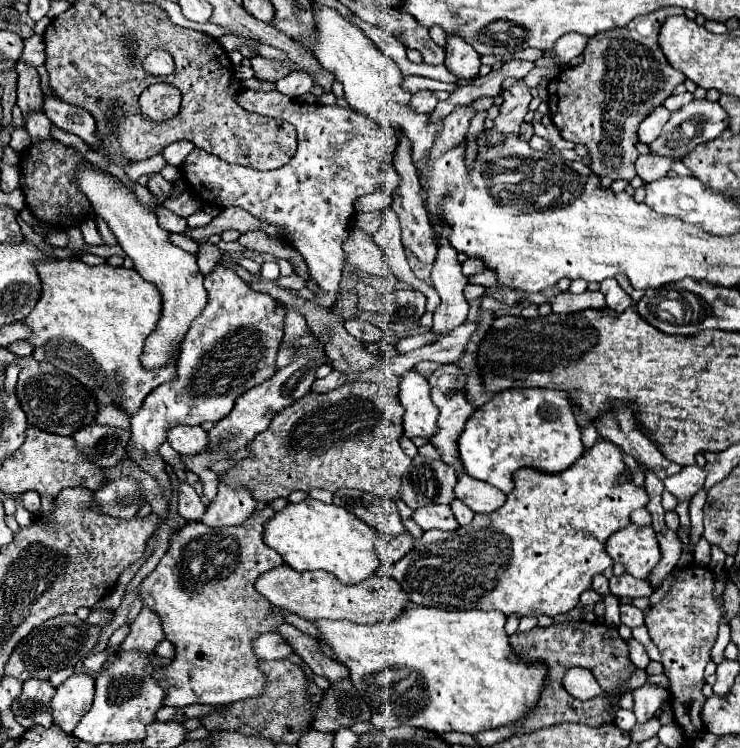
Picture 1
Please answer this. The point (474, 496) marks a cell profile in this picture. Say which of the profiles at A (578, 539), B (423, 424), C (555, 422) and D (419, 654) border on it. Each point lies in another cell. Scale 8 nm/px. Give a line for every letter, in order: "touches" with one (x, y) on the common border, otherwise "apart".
A: touches (495, 509)
B: apart
C: touches (486, 482)
D: apart

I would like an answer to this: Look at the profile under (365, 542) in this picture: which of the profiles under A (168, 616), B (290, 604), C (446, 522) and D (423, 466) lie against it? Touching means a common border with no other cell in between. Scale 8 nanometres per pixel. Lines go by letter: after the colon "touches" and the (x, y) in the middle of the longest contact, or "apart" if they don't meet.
A: touches (269, 545)
B: touches (330, 573)
C: apart
D: apart

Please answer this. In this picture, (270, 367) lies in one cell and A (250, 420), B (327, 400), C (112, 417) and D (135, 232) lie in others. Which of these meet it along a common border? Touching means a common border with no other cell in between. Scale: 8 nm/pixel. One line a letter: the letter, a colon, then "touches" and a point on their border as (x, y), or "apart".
A: touches (243, 393)
B: apart
C: touches (130, 423)
D: touches (196, 318)

